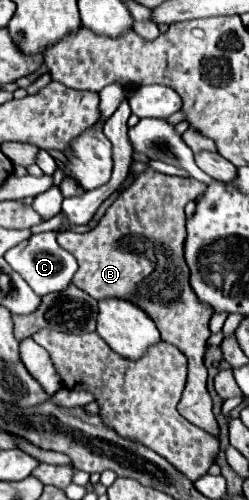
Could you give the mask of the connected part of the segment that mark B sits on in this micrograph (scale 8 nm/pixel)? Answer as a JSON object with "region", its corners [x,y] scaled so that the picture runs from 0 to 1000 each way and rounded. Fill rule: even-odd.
{"region":[[[586,336],[546,352],[530,372],[458,400],[386,456],[345,468],[249,464],[233,468],[233,488],[297,508],[321,528],[297,556],[305,576],[386,600],[466,592],[538,604],[627,644],[643,676],[715,692],[755,712],[755,764],[715,824],[763,848],[876,876],[884,860],[851,824],[851,796],[827,780],[819,732],[827,680],[843,672],[835,644],[859,620],[819,604],[803,608],[763,572],[763,540],[739,520],[739,412],[763,400],[787,400],[819,380],[827,368],[803,368],[779,356],[667,352]]]}

